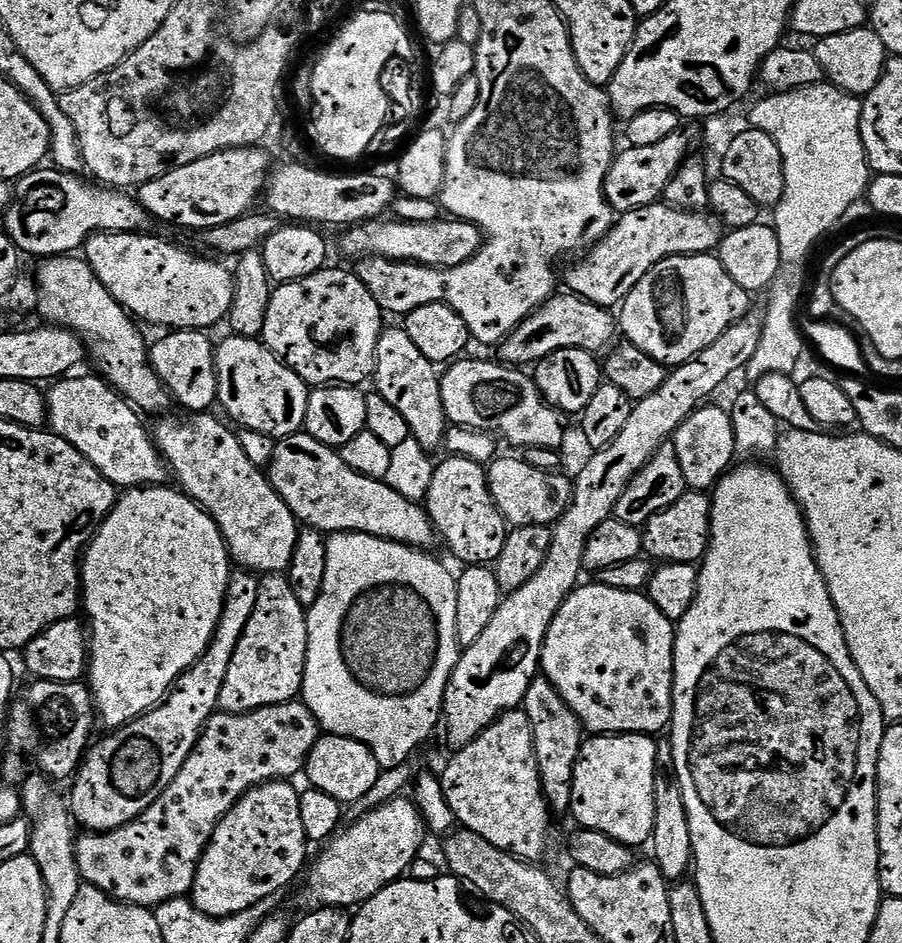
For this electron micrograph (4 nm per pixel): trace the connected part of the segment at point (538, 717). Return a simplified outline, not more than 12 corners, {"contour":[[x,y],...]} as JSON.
{"contour":[[543,674],[522,711],[534,730],[544,797],[572,806],[574,766],[586,739],[580,719]]}

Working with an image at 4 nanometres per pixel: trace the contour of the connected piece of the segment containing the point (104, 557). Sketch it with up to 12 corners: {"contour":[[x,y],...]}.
{"contour":[[127,489],[82,557],[108,730],[203,658],[234,571],[208,511]]}

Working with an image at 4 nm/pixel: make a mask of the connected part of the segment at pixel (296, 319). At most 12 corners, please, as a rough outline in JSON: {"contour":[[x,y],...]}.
{"contour":[[355,271],[281,284],[262,343],[309,386],[376,371],[378,302]]}

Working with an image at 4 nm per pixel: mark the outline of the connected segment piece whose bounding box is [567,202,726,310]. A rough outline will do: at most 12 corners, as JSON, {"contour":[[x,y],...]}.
{"contour":[[657,202],[623,213],[569,293],[615,309],[658,262],[726,235],[707,211]]}

